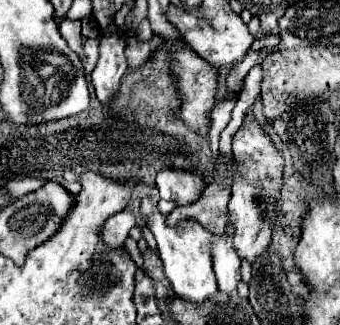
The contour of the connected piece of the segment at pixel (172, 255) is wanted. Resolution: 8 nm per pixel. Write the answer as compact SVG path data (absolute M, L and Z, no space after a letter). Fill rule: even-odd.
M143 199L141 201L141 213L147 217L147 225L155 235L157 241L157 253L159 259L163 261L163 269L165 269L165 277L169 279L173 291L177 297L181 297L183 301L191 301L195 305L201 305L203 301L207 301L215 291L217 291L217 283L215 283L215 273L213 273L213 261L211 261L211 233L205 231L197 221L181 221L177 227L167 227L165 225L165 215L161 215L157 211L157 205L151 199Z

